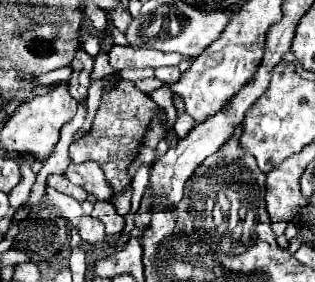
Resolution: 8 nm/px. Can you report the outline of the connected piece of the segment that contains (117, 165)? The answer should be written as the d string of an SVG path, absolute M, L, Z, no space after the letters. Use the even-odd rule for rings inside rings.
M120 80L116 88L106 92L102 96L98 114L96 114L96 128L92 128L84 138L76 140L70 144L70 158L72 162L76 160L94 160L102 166L106 182L114 190L114 194L124 192L130 186L130 174L128 168L130 164L138 158L140 146L144 142L146 130L150 122L158 118L162 126L166 126L166 114L162 108L158 108L150 96L140 92L134 82L130 80Z

